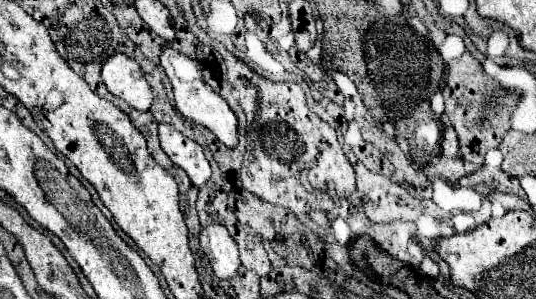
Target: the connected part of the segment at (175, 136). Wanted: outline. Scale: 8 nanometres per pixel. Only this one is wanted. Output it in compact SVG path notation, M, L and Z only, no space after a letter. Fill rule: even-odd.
M162 123L158 127L158 137L162 151L180 167L186 171L194 187L202 187L210 179L210 163L204 157L204 149L184 137L180 131L176 131L172 125Z

